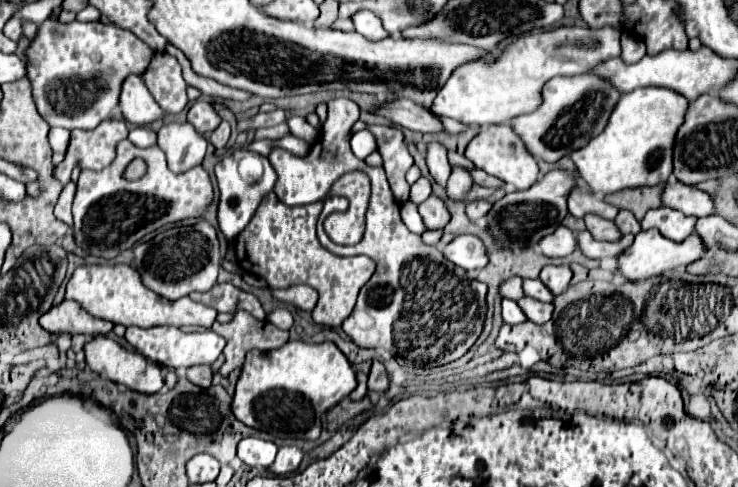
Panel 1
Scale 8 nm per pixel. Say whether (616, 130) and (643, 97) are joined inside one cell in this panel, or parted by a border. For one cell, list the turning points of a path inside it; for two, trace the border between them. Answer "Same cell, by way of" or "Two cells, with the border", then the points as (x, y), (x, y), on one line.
Same cell, by way of (632, 114)

